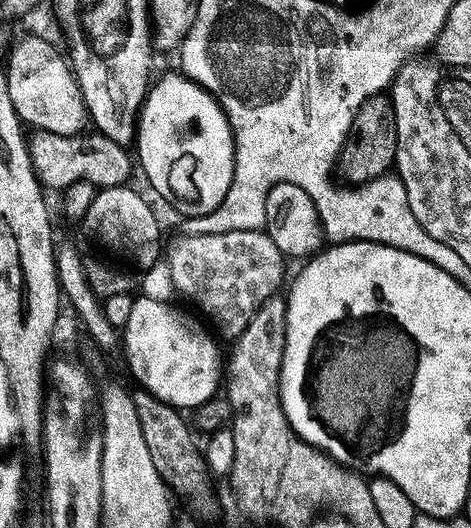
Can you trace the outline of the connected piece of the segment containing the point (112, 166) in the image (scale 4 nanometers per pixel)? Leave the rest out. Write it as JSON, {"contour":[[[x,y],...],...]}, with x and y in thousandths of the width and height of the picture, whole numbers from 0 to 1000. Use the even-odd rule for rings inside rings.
{"contour":[[[76,248],[66,258],[62,290],[68,292],[70,318],[76,322],[76,337],[83,339],[87,356],[104,364],[110,360],[134,366],[166,343],[195,347],[206,358],[268,354],[282,345],[278,341],[280,316],[285,324],[282,295],[278,301],[265,280],[234,267],[225,258],[210,252],[195,254],[185,259],[146,259],[117,256],[104,248]]]}

